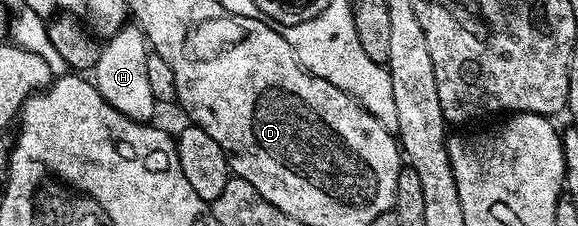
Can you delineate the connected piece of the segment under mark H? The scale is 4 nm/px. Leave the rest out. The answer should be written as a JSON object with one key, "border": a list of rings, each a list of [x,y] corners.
{"border":[[[125,24],[113,38],[107,39],[100,47],[100,55],[94,69],[94,81],[98,92],[122,116],[135,122],[153,121],[158,103],[154,92],[150,92],[150,80],[146,73],[146,60],[150,47],[144,33],[135,24]]]}

